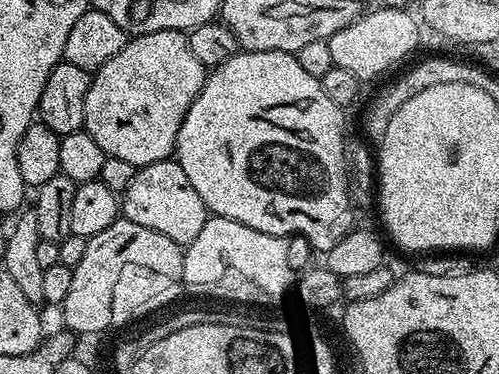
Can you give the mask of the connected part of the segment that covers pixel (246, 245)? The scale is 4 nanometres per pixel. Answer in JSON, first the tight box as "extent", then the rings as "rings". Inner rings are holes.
{"extent":[182,216,296,295],"rings":[[[217,216],[207,217],[204,228],[200,228],[196,240],[192,240],[182,252],[182,280],[185,282],[210,282],[214,273],[222,270],[242,270],[246,278],[258,282],[262,290],[280,292],[285,295],[296,282],[294,266],[290,263],[290,246],[281,234],[256,232],[248,224]]]}

